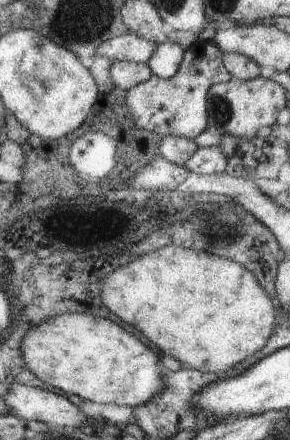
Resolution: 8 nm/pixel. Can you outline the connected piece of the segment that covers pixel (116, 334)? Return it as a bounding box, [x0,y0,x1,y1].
[22,312,162,407]

